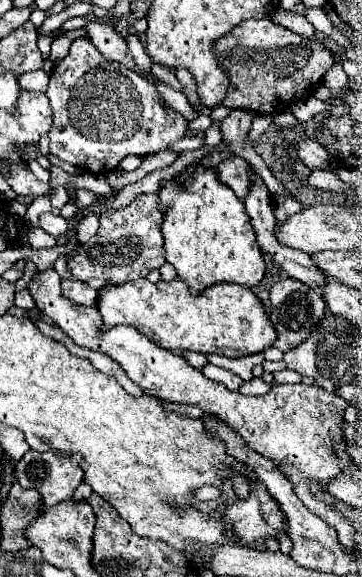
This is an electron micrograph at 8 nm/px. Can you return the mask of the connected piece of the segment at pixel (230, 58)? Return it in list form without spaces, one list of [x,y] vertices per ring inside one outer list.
[[[247,19],[245,23],[239,23],[229,35],[223,35],[213,45],[213,53],[229,75],[229,89],[221,105],[249,109],[257,115],[281,113],[307,99],[333,65],[333,55],[321,39],[305,39],[275,25],[271,19]]]

